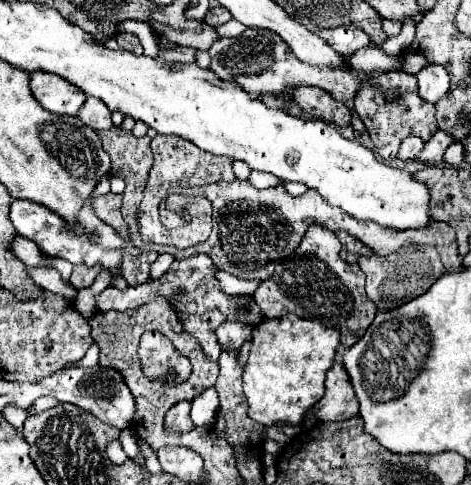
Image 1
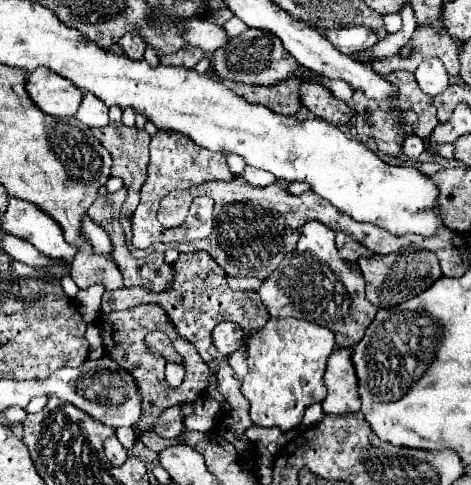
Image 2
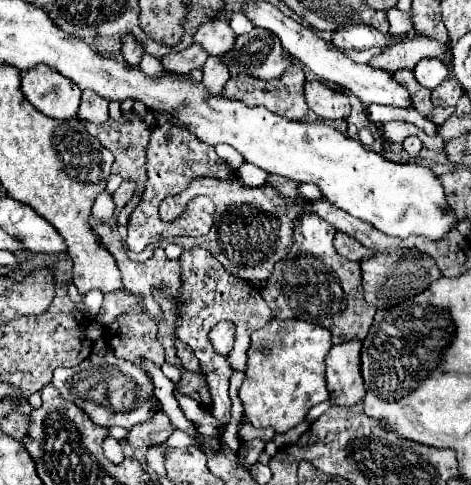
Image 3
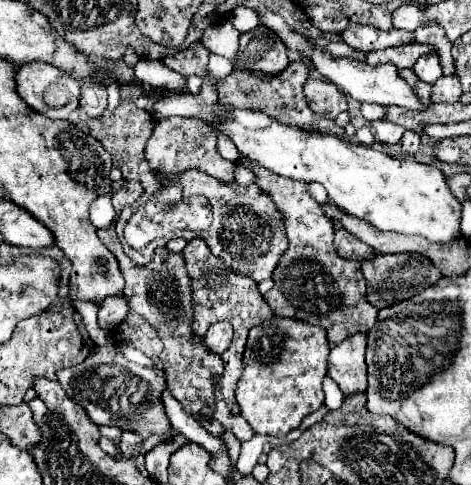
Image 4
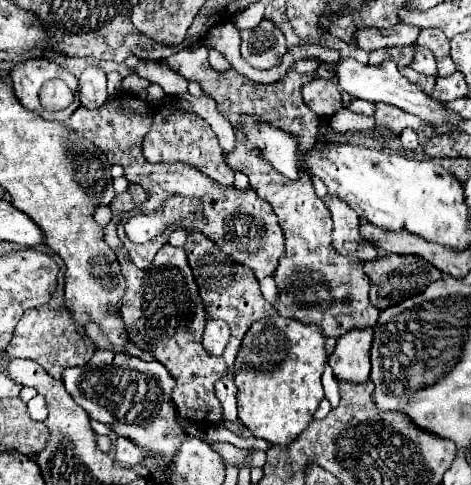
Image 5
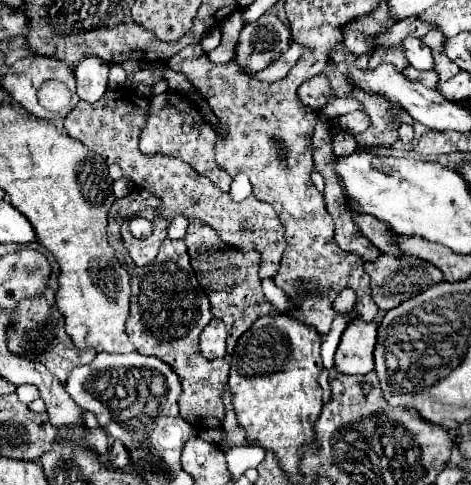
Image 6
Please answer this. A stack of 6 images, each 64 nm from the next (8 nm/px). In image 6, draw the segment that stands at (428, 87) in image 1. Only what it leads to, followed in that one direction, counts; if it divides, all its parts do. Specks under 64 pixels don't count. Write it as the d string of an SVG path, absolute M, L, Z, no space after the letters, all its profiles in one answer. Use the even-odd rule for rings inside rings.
M410 36L402 44L404 44L404 50L406 50L410 66L414 66L416 70L432 70L434 68L434 58L430 54L430 48L422 46L420 38Z

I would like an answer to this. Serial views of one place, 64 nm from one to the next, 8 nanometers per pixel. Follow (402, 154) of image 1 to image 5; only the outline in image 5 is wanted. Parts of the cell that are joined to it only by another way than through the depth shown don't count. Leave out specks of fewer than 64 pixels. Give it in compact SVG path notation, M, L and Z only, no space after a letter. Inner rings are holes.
M406 128L406 130L400 134L400 142L402 142L402 148L404 148L406 152L414 152L414 150L420 146L418 134L416 134L414 130L410 130L410 128Z

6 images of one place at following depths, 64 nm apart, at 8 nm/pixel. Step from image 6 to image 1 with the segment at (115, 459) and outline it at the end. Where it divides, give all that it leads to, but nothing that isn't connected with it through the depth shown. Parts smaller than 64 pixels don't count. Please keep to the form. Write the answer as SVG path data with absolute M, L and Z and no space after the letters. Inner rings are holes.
M180 402L174 408L168 410L166 414L166 428L170 432L184 432L184 430L192 430L194 422L190 420L190 402Z

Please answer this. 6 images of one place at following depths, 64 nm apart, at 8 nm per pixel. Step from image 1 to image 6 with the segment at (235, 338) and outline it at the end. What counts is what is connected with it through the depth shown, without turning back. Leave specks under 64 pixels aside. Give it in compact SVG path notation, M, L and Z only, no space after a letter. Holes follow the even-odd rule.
M212 318L210 324L200 334L200 350L208 360L226 356L226 326L224 322Z

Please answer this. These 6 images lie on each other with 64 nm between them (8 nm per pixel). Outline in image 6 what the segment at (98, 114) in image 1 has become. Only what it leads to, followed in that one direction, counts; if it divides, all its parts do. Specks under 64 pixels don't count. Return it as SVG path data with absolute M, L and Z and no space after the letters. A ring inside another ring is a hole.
M86 54L78 68L74 70L76 76L76 92L80 96L80 100L94 104L98 102L104 92L106 92L106 82L108 82L108 64L104 60L100 60L98 56Z

